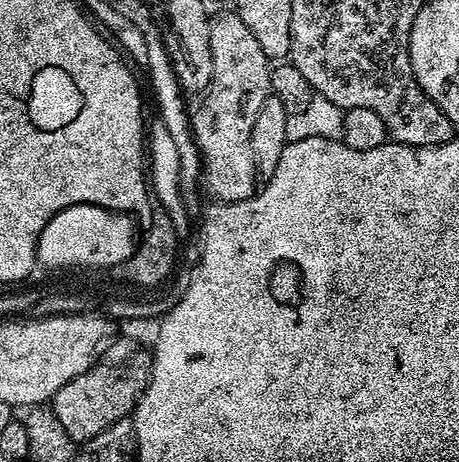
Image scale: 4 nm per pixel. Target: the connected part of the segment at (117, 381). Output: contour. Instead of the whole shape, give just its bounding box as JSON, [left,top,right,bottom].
[49,336,153,443]

